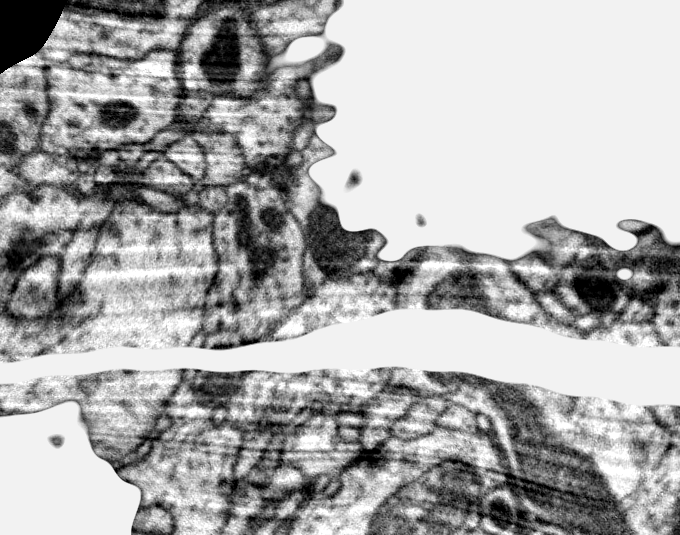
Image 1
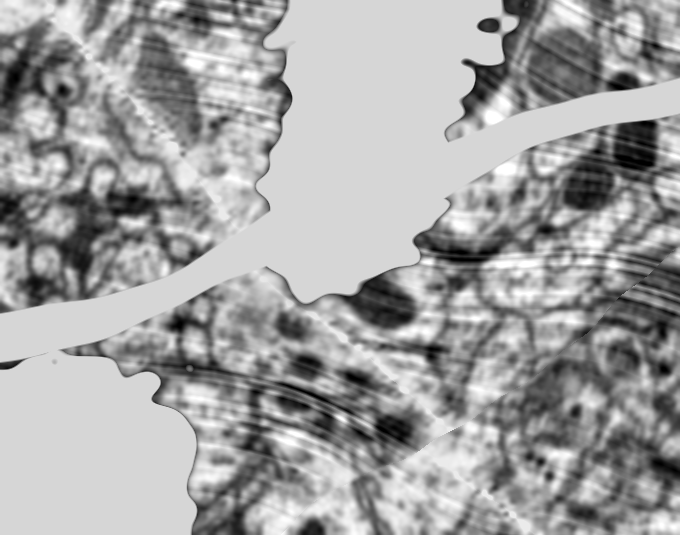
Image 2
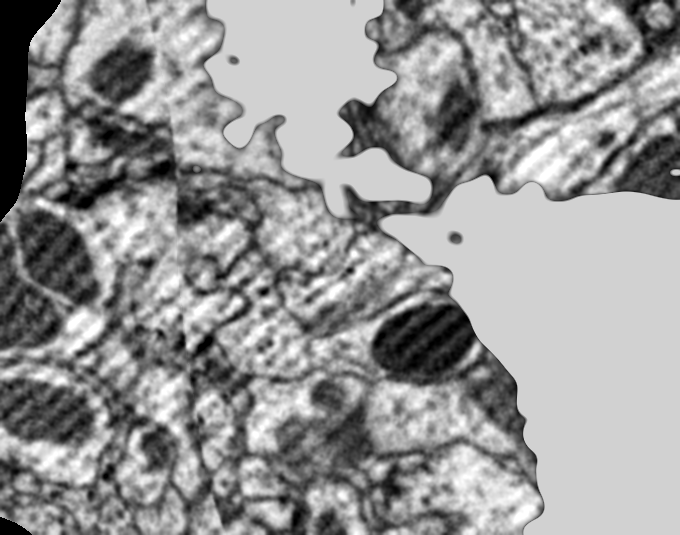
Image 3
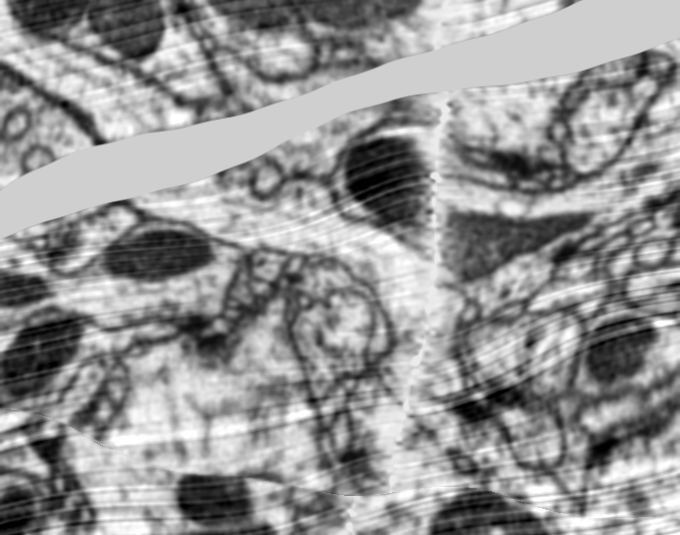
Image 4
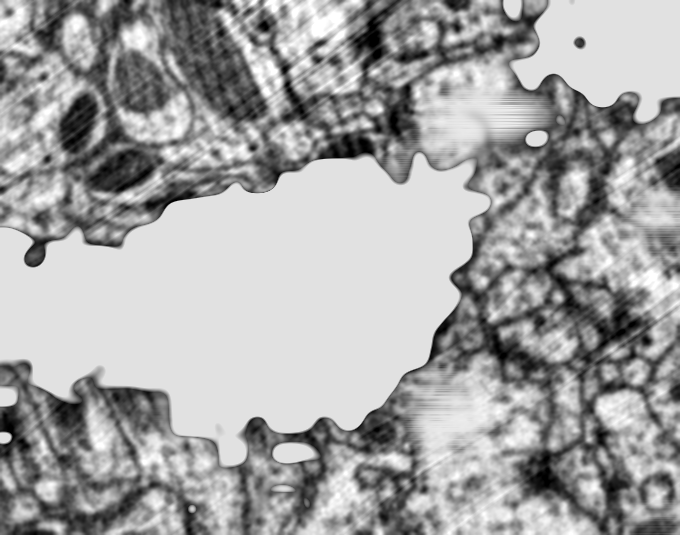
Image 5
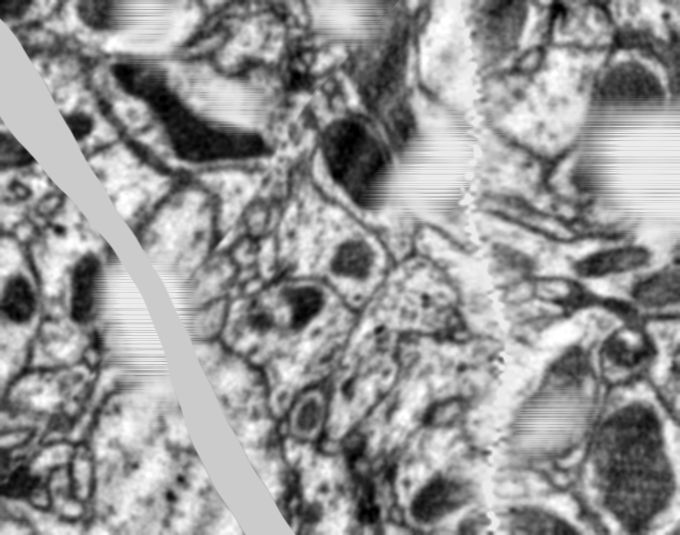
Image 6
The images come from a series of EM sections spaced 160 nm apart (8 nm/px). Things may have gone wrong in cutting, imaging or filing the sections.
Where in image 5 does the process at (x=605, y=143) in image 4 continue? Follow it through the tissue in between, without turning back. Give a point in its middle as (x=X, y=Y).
(x=151, y=105)

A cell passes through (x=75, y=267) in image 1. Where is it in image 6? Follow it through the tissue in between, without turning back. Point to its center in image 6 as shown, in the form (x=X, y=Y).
(x=81, y=464)

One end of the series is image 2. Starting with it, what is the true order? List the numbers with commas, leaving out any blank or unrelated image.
2, 5, 1, 6, 3, 4

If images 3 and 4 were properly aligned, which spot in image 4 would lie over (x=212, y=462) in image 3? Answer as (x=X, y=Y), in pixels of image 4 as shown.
(x=562, y=317)

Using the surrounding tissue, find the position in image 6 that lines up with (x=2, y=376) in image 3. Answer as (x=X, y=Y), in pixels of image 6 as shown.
(x=622, y=533)

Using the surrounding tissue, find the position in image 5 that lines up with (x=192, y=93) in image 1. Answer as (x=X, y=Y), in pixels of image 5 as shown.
(x=551, y=212)

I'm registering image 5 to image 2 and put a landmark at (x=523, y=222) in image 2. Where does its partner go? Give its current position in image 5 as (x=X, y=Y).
(x=217, y=177)

